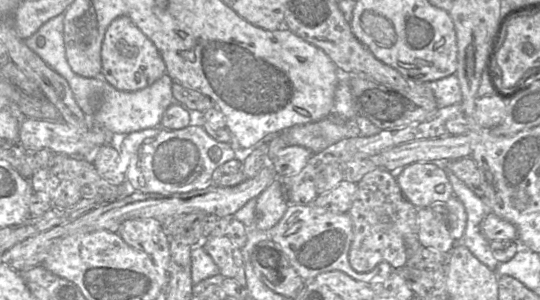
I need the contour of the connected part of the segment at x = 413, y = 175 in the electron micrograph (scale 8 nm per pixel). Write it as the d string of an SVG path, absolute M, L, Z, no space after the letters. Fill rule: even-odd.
M433 162L412 163L396 172L396 180L405 198L416 208L444 205L453 196L444 167Z

